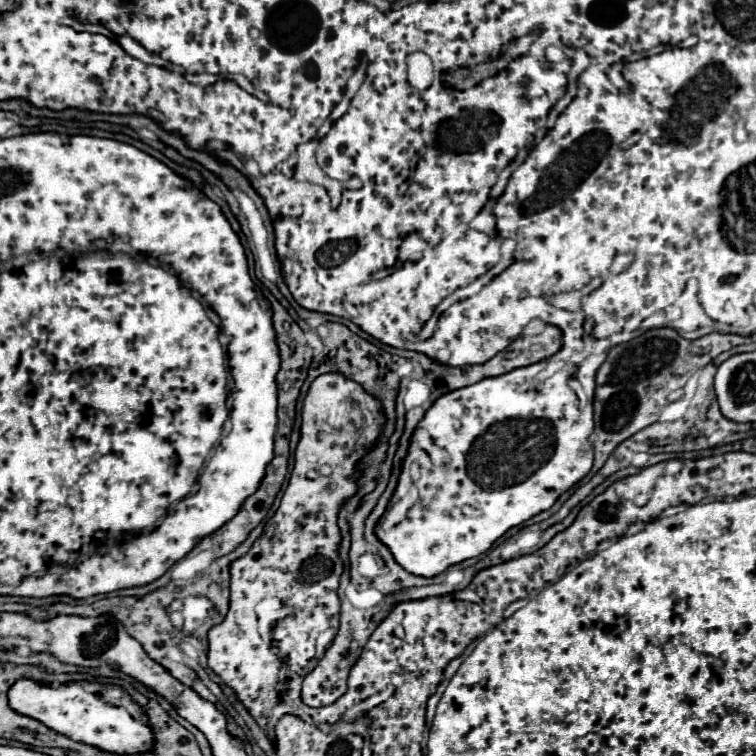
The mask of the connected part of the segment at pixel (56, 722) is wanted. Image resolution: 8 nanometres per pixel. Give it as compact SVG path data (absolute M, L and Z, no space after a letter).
M30 677L16 679L8 689L8 707L16 713L40 721L54 733L60 733L72 741L96 747L114 755L134 755L154 751L154 731L148 723L132 717L128 707L112 705L100 693L86 691L78 681L46 685Z

